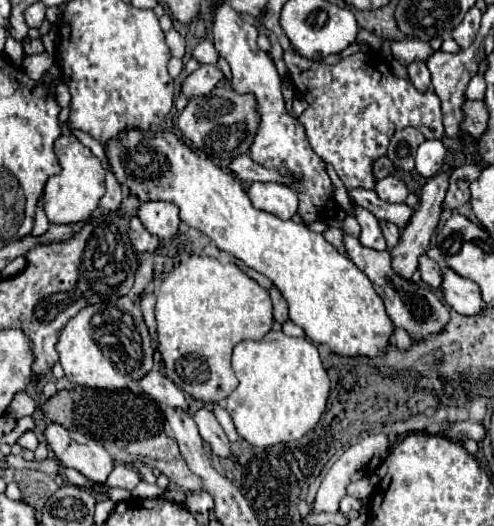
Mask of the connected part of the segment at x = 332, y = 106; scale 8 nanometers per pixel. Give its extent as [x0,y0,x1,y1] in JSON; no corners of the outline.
[282,51,444,189]

